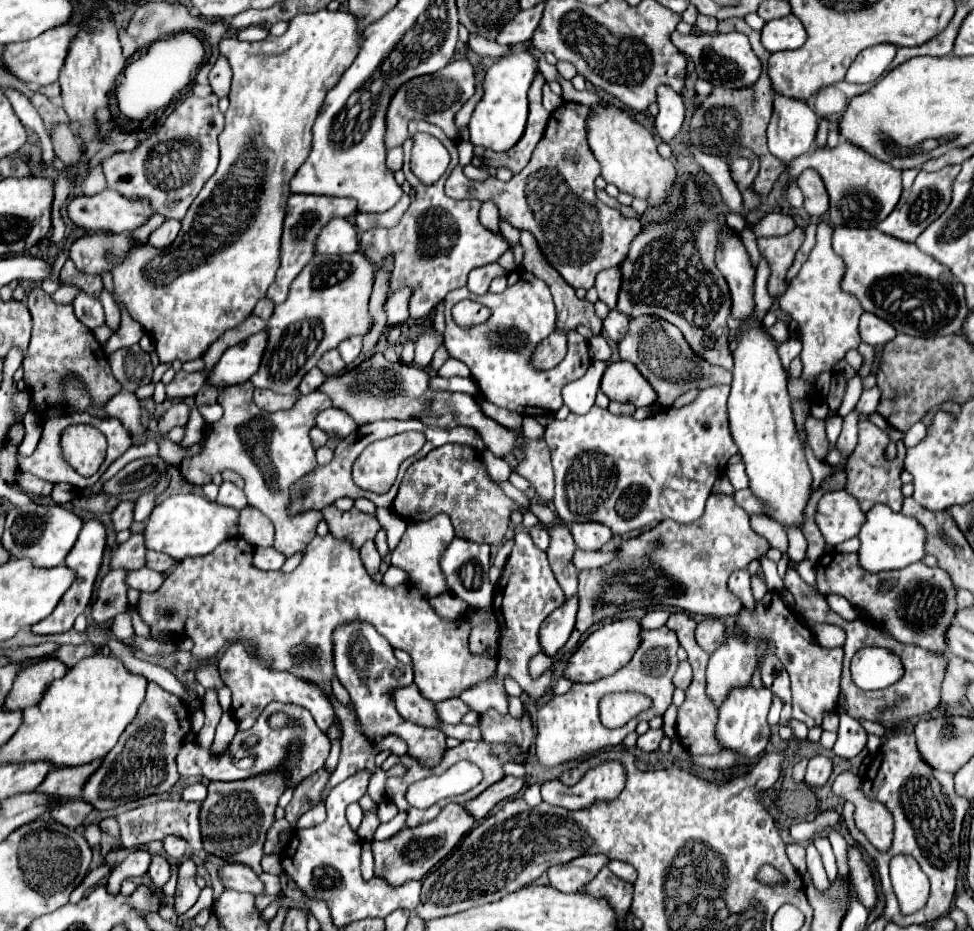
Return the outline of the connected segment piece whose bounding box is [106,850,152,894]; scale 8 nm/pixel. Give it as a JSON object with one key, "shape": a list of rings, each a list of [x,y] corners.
{"shape":[[[134,850],[130,854],[130,858],[126,858],[124,862],[120,862],[118,866],[112,868],[110,872],[110,878],[108,878],[108,890],[110,894],[118,894],[120,890],[120,882],[124,878],[134,878],[134,876],[144,876],[148,872],[148,866],[150,866],[150,860],[152,856],[146,852],[146,850]]]}

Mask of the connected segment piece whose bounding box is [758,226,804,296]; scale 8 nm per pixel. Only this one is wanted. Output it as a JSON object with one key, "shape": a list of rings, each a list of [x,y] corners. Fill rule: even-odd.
{"shape":[[[796,226],[796,230],[792,230],[786,236],[758,238],[758,248],[768,258],[772,268],[772,276],[768,282],[770,296],[782,296],[786,292],[784,276],[794,260],[794,254],[802,246],[802,242],[804,242],[804,230],[800,226]]]}

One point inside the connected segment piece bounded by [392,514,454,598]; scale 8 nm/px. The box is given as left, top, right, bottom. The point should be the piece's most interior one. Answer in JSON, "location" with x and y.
{"location":[417,553]}

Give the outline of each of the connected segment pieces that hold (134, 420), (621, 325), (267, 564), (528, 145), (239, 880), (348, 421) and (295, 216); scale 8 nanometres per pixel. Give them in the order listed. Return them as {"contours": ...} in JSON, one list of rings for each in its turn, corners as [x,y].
{"contours":[[[[120,392],[104,408],[128,430],[128,434],[132,436],[132,446],[146,444],[146,428],[140,422],[140,400],[134,394]]],[[[610,310],[608,316],[602,320],[602,330],[606,332],[606,336],[612,342],[618,342],[618,338],[622,338],[622,334],[626,334],[626,326],[628,326],[628,316],[618,312],[618,310]]],[[[254,548],[252,552],[252,562],[258,570],[280,570],[282,564],[286,562],[286,558],[282,558],[282,554],[278,554],[278,550],[274,548]]],[[[526,130],[522,140],[505,152],[494,152],[490,149],[485,149],[480,146],[474,147],[474,155],[484,159],[484,163],[494,168],[506,166],[512,174],[518,174],[530,160],[538,140],[542,138],[544,130]]],[[[224,864],[218,868],[218,876],[224,888],[232,888],[236,892],[250,892],[258,896],[264,890],[258,876],[244,864]]],[[[334,407],[325,409],[316,416],[316,426],[328,434],[340,434],[340,436],[348,436],[358,428],[358,424],[346,412]]],[[[292,194],[288,198],[288,210],[282,234],[282,260],[276,272],[276,280],[270,284],[266,294],[270,300],[274,300],[274,304],[286,300],[290,282],[300,274],[302,266],[306,266],[306,262],[310,262],[310,258],[314,256],[314,238],[318,236],[318,230],[322,230],[322,226],[330,218],[348,218],[352,214],[356,214],[356,202],[350,198],[318,196],[318,194]]]]}

